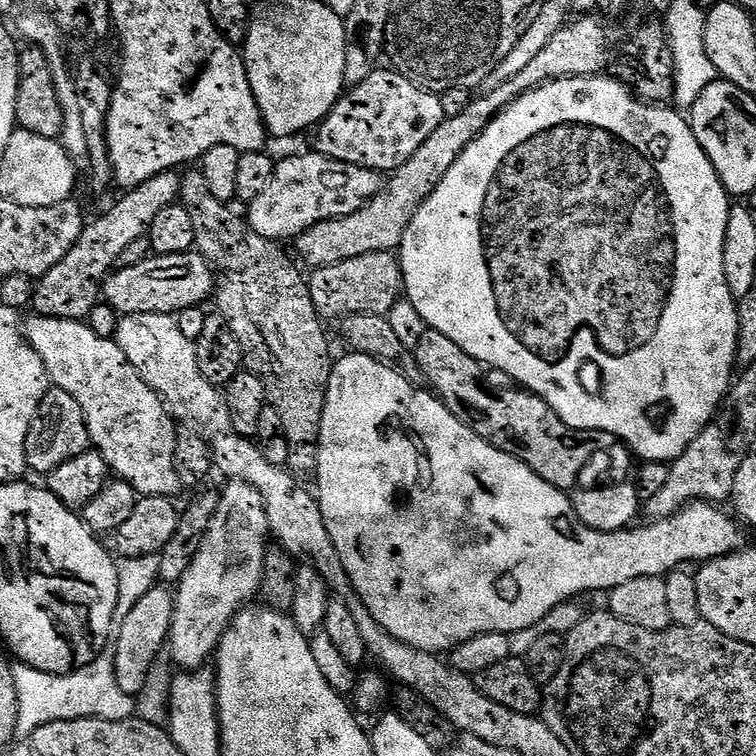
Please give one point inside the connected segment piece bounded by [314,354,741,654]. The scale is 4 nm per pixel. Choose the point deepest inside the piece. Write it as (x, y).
(444, 538)

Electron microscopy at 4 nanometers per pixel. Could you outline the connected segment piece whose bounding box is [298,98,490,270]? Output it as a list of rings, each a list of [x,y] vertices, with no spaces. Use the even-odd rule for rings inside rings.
[[[487,99],[476,100],[472,108],[465,110],[461,116],[449,115],[414,150],[414,154],[406,163],[387,177],[386,183],[376,197],[368,201],[364,208],[354,214],[342,217],[341,220],[327,220],[298,237],[300,256],[309,264],[309,269],[334,266],[338,262],[346,262],[350,258],[362,258],[362,254],[378,254],[379,252],[395,253],[399,249],[402,238],[420,207],[434,194],[438,182],[446,178],[450,166],[466,150],[466,146],[480,135],[490,119],[490,104]]]

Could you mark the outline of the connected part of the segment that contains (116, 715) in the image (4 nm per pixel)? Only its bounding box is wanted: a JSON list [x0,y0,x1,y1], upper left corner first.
[12,650,134,737]

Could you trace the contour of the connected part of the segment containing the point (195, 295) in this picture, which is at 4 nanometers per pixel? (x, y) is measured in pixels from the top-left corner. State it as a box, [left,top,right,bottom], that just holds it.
[102,254,214,316]

